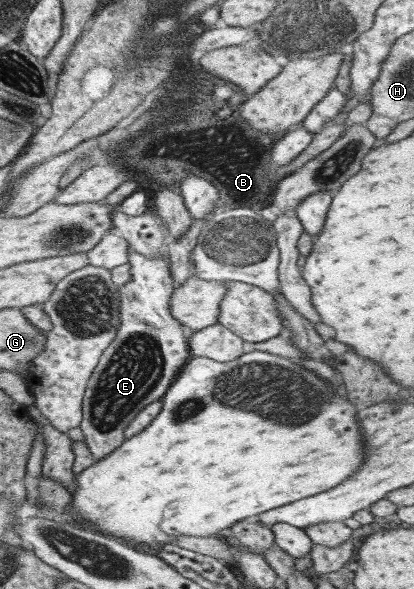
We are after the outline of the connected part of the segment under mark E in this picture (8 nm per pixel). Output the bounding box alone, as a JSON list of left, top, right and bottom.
[79,251,190,460]

